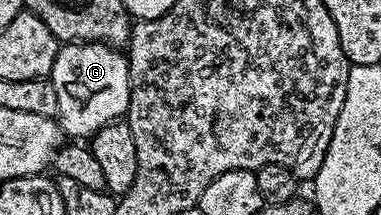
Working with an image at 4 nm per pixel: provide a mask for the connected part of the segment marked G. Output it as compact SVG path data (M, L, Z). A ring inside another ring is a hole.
M75 41L59 48L48 80L56 91L56 120L67 138L89 139L96 131L119 120L130 108L130 62L118 53L121 52L115 46L105 45L103 41Z

